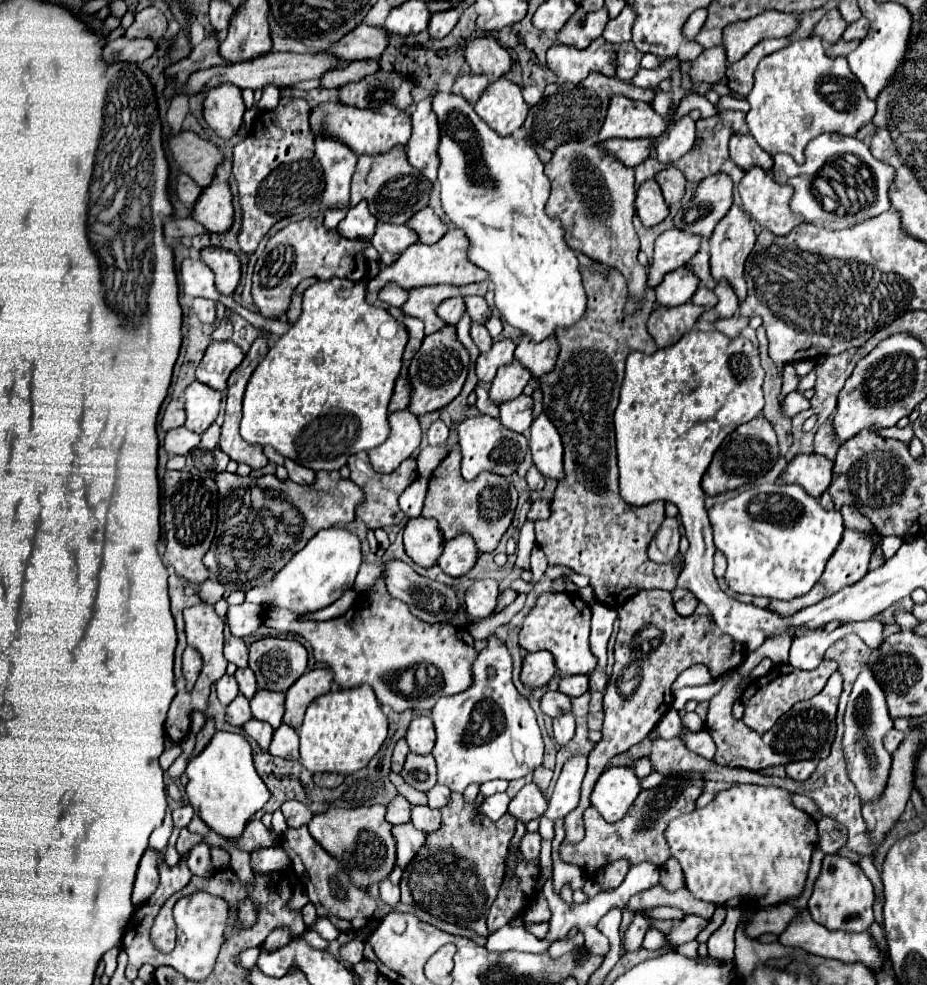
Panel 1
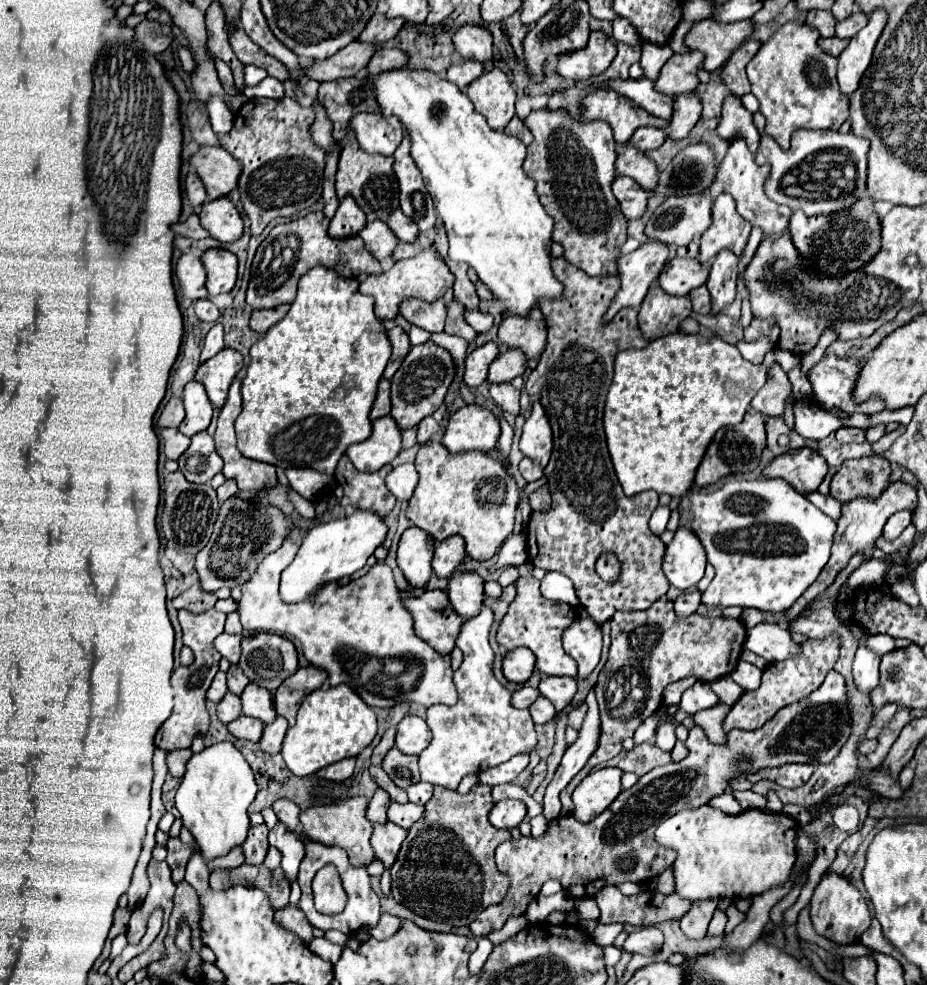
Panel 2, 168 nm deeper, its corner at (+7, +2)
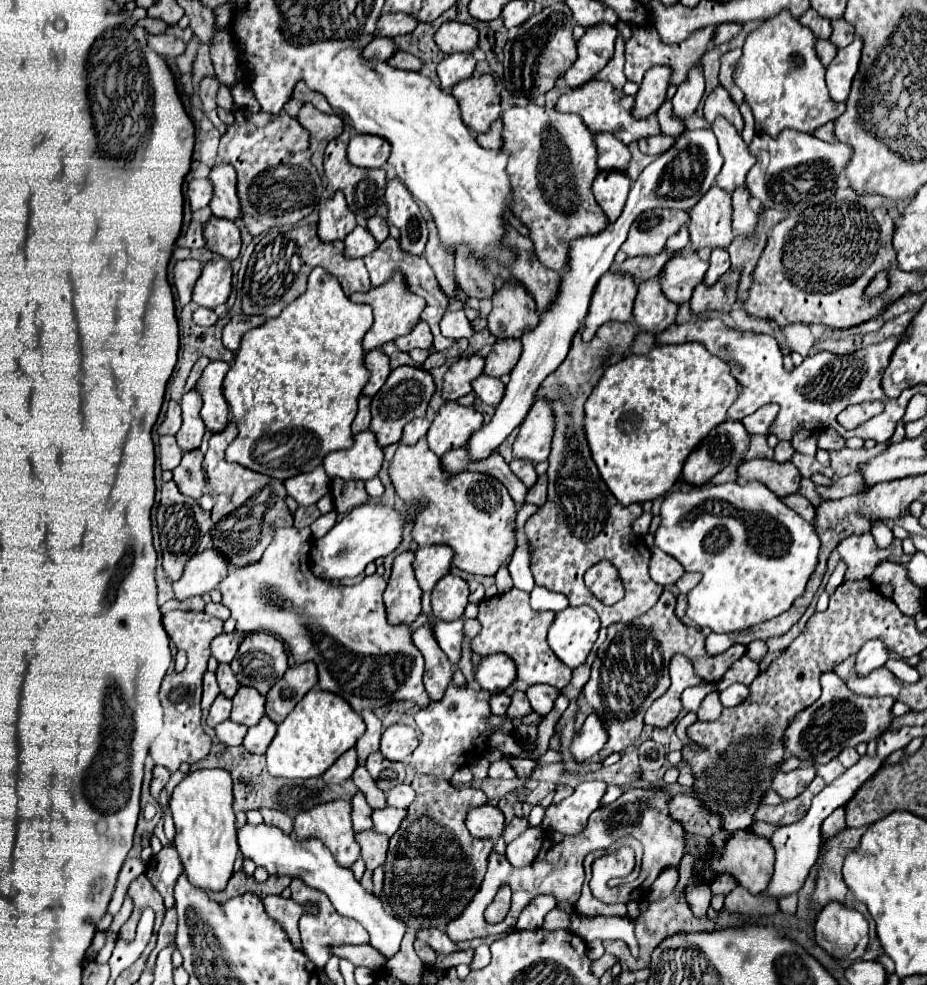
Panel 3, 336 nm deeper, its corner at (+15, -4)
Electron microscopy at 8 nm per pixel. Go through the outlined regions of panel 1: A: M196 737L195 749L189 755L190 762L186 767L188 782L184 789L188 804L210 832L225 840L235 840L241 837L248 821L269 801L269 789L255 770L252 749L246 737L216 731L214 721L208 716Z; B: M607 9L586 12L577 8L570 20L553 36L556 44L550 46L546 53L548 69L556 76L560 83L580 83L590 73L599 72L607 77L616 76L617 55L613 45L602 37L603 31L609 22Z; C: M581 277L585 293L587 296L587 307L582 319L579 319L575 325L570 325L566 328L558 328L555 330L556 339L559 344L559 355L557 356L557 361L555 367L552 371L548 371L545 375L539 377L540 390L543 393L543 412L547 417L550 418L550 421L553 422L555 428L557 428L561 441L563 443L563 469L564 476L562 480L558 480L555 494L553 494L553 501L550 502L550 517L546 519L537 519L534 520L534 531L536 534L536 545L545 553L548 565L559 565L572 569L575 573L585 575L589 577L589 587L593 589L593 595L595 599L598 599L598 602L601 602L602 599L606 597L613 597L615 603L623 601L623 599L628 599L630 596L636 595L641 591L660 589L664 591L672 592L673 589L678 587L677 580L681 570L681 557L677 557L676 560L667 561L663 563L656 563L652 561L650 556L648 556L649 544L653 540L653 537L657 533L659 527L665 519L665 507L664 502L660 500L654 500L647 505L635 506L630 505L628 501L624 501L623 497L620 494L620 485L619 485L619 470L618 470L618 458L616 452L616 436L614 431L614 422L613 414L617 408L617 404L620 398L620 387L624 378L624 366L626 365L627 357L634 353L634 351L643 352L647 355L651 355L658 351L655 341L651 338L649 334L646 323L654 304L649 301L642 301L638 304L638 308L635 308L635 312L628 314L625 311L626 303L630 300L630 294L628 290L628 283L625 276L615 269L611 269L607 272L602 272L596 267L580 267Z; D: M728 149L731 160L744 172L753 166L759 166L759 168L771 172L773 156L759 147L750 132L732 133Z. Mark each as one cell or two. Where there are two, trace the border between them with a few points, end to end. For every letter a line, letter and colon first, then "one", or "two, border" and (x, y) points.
A: two, border (216, 731), (200, 753), (190, 760)
B: two, border (601, 36), (599, 35), (583, 48), (571, 44), (556, 43)
C: one
D: one

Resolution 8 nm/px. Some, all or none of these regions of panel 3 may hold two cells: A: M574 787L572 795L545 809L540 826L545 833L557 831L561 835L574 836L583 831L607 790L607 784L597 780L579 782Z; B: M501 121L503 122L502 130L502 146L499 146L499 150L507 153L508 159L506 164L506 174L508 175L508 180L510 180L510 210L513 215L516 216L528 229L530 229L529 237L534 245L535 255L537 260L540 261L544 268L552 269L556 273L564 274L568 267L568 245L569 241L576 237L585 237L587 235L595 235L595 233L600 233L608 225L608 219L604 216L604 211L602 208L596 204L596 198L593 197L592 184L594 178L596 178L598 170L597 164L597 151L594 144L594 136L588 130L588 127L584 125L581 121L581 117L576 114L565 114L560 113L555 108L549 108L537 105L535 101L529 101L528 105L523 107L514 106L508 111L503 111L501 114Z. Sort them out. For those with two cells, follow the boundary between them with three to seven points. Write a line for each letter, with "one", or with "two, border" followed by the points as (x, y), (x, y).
A: one
B: one

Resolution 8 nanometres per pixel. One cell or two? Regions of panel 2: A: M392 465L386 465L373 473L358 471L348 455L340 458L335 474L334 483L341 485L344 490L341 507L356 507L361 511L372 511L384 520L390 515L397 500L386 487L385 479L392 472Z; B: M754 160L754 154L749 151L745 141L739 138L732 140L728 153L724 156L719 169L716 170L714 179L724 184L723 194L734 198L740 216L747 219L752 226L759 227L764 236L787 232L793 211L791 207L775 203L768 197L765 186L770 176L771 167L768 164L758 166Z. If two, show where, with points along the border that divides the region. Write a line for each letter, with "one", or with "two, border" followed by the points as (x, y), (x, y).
A: one
B: one

